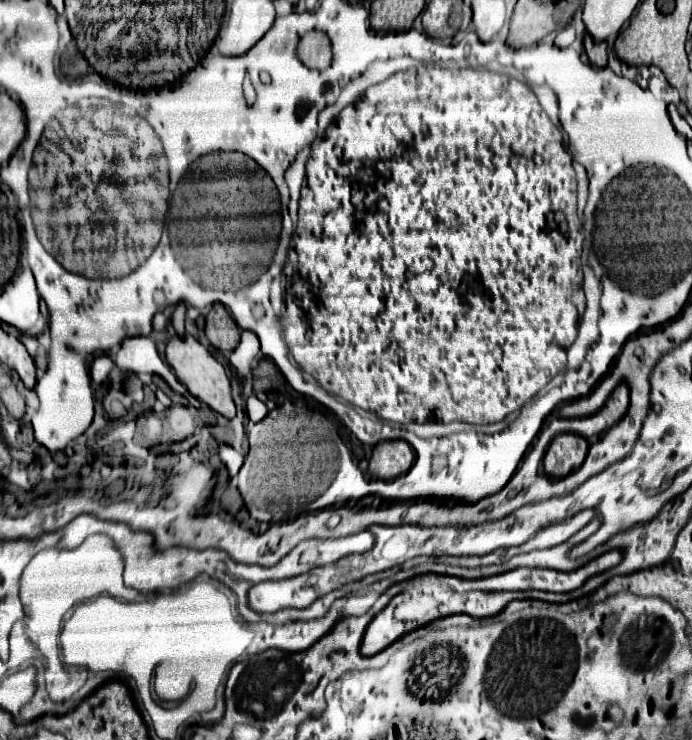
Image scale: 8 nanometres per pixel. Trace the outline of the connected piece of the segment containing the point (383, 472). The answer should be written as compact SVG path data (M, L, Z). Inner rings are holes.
M387 440L373 448L373 456L369 460L369 474L379 480L393 480L397 476L407 474L413 466L415 454L407 442Z

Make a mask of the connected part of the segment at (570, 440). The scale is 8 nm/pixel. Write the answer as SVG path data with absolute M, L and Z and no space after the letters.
M559 434L549 444L549 450L543 458L543 468L549 478L563 478L571 472L575 472L585 456L587 456L589 444L585 438L575 434Z

